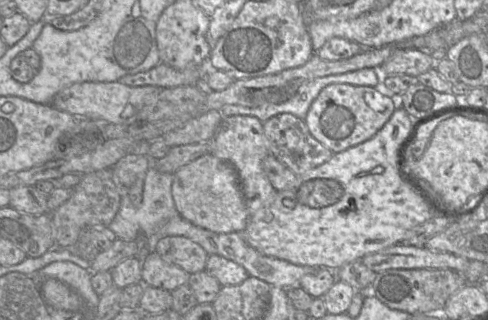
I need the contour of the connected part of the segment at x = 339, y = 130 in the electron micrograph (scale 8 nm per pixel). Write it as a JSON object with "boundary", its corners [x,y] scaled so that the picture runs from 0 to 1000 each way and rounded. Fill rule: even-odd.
{"boundary":[[[676,263],[641,316],[623,381],[637,422],[686,481],[760,434],[807,347],[805,313],[766,272]]]}

